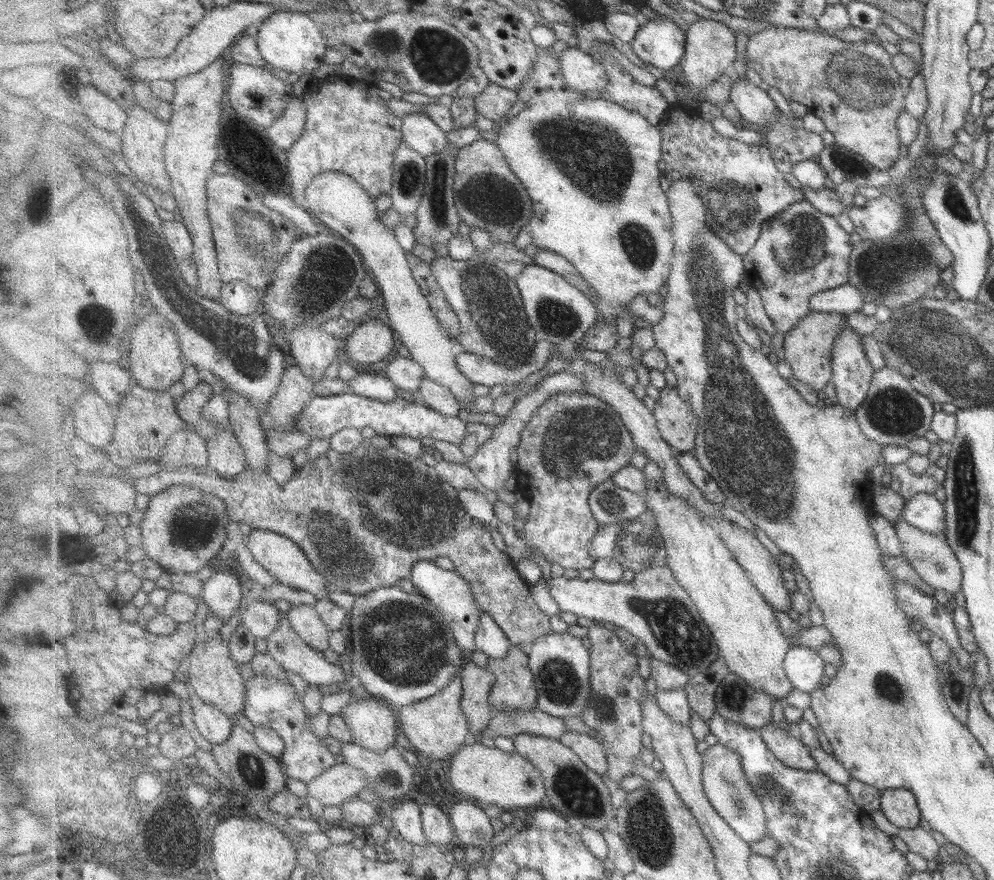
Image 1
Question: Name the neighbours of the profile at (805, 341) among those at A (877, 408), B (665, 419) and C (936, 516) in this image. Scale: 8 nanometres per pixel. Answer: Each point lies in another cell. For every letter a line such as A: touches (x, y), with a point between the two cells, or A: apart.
A: apart
B: apart
C: apart

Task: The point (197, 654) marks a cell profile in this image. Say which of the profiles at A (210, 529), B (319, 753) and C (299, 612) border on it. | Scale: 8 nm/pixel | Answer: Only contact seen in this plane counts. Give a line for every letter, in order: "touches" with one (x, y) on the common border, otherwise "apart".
A: apart
B: touches (245, 698)
C: apart

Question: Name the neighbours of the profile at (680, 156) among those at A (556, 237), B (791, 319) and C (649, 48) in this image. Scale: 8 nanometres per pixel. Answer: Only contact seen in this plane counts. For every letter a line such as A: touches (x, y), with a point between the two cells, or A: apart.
A: touches (662, 143)
B: touches (768, 219)
C: apart

